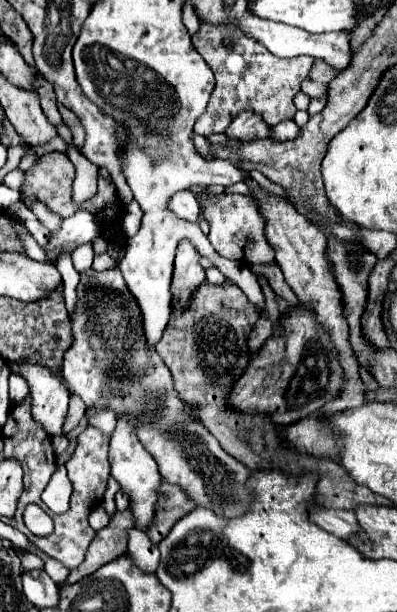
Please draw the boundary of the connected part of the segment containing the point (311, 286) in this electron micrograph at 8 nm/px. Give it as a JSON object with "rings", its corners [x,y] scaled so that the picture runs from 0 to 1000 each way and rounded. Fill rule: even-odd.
{"rings":[[[625,289],[620,302],[635,309],[635,322],[645,325],[655,348],[670,361],[670,371],[665,371],[670,391],[695,413],[695,426],[710,436],[720,462],[736,469],[736,475],[751,482],[751,489],[766,498],[776,498],[796,508],[801,525],[831,541],[836,560],[856,574],[856,590],[866,590],[866,603],[877,603],[877,636],[866,636],[866,642],[856,642],[856,649],[846,655],[836,655],[836,662],[816,662],[816,668],[806,668],[806,675],[836,678],[836,675],[912,662],[917,658],[917,642],[907,642],[912,623],[902,616],[902,593],[897,593],[887,567],[877,560],[877,528],[861,515],[861,485],[856,485],[856,475],[851,475],[841,453],[826,443],[831,433],[816,420],[821,384],[801,371],[791,371],[761,348],[751,348],[751,342],[736,332],[725,332],[720,322],[705,322],[690,315],[665,315],[660,306],[635,289]]]}

